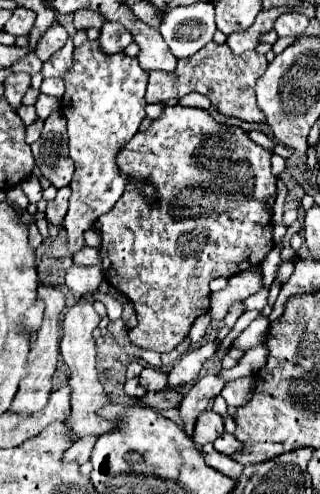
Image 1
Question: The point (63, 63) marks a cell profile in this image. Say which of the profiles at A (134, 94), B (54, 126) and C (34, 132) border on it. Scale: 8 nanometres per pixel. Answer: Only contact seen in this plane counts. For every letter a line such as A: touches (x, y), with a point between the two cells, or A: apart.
A: touches (71, 65)
B: apart
C: apart

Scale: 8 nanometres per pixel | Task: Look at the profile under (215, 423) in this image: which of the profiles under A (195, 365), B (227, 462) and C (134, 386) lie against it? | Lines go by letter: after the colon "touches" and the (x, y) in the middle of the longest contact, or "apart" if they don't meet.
A: apart
B: touches (205, 443)
C: apart

